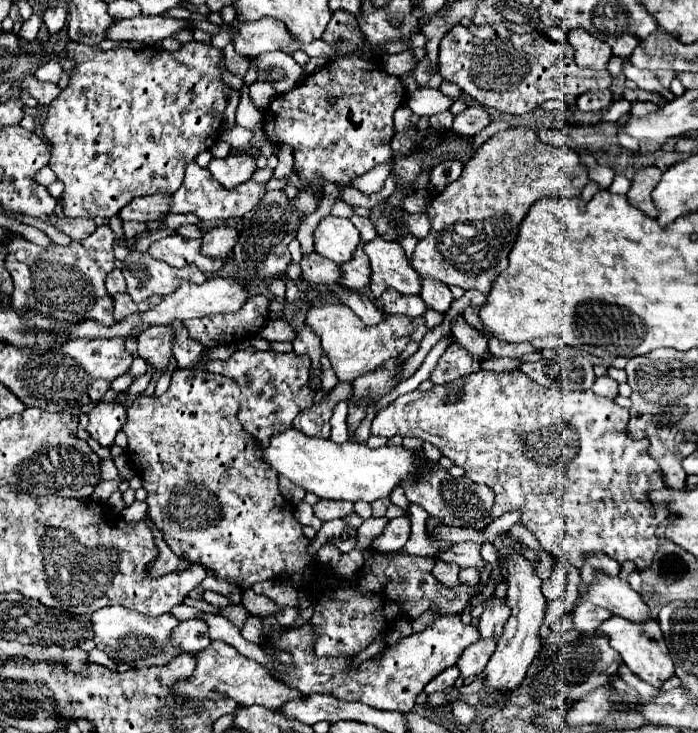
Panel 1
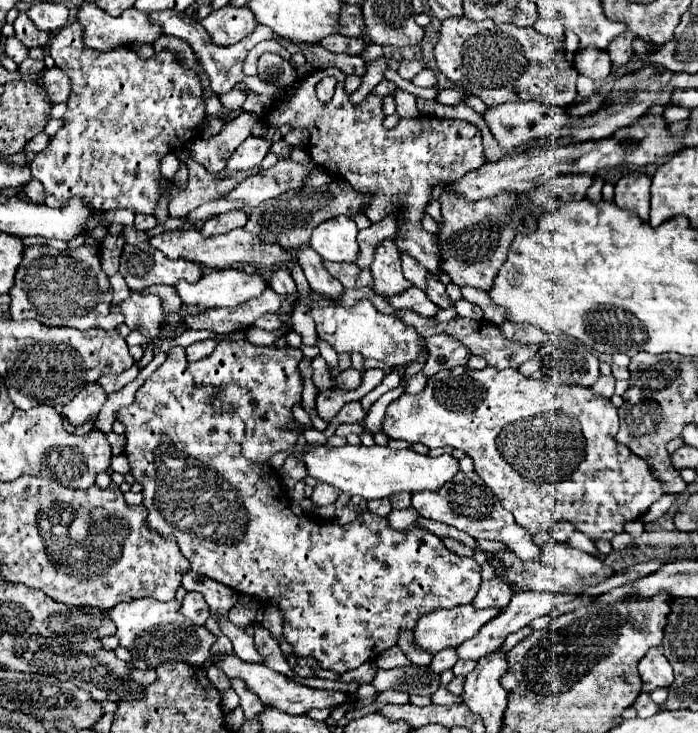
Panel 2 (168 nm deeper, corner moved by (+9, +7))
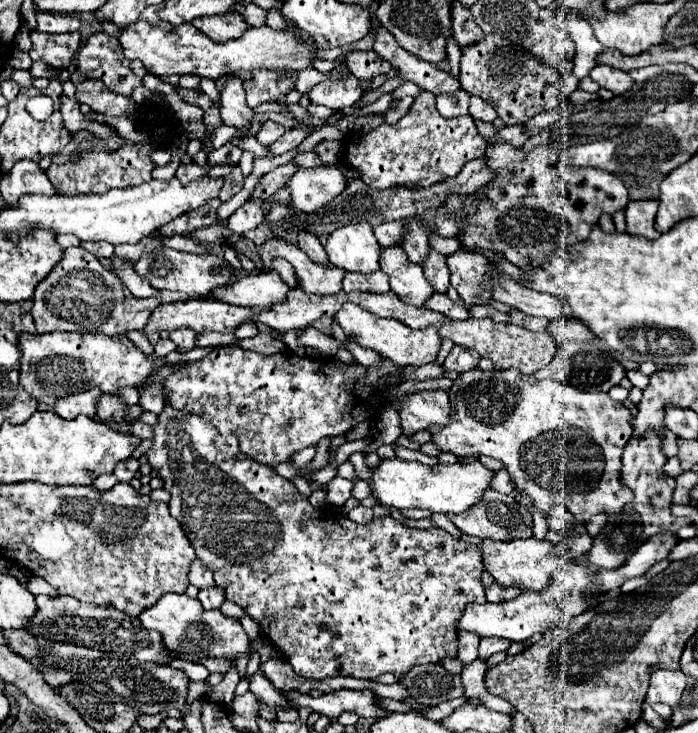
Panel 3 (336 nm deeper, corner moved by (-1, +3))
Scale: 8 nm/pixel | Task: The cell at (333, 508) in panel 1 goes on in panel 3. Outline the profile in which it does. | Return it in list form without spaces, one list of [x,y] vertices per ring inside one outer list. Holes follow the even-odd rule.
[[[334,478],[330,484],[328,484],[328,504],[332,506],[342,506],[348,498],[350,498],[350,490],[352,490],[352,482],[350,480],[344,480],[344,478]]]

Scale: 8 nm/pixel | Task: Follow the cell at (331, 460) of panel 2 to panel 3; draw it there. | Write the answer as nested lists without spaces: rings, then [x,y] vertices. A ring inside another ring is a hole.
[[[400,458],[380,460],[376,468],[370,470],[370,492],[372,496],[392,508],[426,508],[440,514],[460,514],[472,504],[476,504],[486,488],[490,488],[492,470],[486,470],[480,460],[466,464],[434,464],[426,466],[420,462],[406,462]]]

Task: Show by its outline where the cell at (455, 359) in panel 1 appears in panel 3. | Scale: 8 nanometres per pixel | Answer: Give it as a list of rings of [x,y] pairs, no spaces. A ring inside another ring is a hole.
[[[454,346],[448,354],[448,358],[444,360],[442,368],[444,370],[452,370],[452,372],[468,372],[472,368],[476,368],[480,362],[480,356],[474,350],[462,348],[462,346]]]

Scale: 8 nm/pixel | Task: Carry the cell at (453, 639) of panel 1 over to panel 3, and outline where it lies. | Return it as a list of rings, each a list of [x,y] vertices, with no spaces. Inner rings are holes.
[[[564,564],[554,572],[552,584],[544,592],[522,592],[516,600],[498,602],[498,604],[468,604],[462,612],[456,630],[472,632],[478,636],[500,636],[508,640],[528,640],[536,632],[546,632],[556,622],[558,626],[566,626],[570,618],[582,614],[588,608],[588,598],[582,598],[580,592],[592,586],[594,570],[584,568],[580,564]]]

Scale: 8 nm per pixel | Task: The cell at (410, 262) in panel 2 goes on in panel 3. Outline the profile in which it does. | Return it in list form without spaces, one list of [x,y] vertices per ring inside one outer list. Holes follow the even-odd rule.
[[[420,216],[408,220],[410,224],[410,232],[406,236],[406,242],[402,244],[402,248],[408,254],[408,260],[414,264],[424,264],[424,260],[428,258],[430,252],[430,244],[428,244],[428,230],[422,224]]]

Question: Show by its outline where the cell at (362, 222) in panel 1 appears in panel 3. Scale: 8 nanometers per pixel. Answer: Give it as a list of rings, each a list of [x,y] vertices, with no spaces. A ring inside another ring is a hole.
[[[390,222],[390,224],[382,224],[382,226],[376,226],[374,228],[374,234],[378,236],[378,242],[388,248],[388,246],[394,246],[400,242],[400,228],[402,228],[402,222]]]

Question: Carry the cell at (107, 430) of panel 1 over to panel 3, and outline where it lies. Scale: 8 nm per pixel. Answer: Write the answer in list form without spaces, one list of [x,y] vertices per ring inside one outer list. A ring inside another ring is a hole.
[[[90,388],[86,392],[80,394],[70,394],[62,400],[56,402],[54,412],[66,420],[72,420],[76,416],[88,416],[88,418],[96,418],[96,408],[98,408],[98,400],[100,400],[102,392],[100,388]]]

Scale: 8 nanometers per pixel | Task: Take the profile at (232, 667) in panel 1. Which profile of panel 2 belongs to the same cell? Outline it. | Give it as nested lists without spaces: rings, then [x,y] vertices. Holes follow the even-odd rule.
[[[236,654],[232,656],[220,656],[216,660],[216,668],[224,670],[228,674],[228,678],[242,678],[244,684],[266,704],[270,704],[272,708],[278,708],[282,712],[290,712],[290,714],[306,714],[312,708],[336,708],[340,704],[350,702],[346,692],[334,692],[334,690],[316,690],[316,688],[308,688],[302,684],[296,684],[294,680],[290,680],[284,674],[274,672],[272,668],[264,666],[264,664],[250,664],[250,662],[242,662]]]

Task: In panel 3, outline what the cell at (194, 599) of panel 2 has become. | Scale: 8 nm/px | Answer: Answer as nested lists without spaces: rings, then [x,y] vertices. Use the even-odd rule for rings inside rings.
[[[214,586],[214,588],[204,588],[204,590],[200,590],[198,600],[202,602],[202,606],[204,606],[206,610],[220,608],[222,602],[224,602],[224,590],[218,588],[218,586]]]

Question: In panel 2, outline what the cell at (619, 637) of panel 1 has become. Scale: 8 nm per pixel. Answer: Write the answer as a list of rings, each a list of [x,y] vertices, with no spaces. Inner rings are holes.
[[[650,648],[650,652],[640,660],[638,674],[642,680],[642,692],[652,692],[656,688],[668,688],[674,682],[672,664],[666,660],[662,648]]]

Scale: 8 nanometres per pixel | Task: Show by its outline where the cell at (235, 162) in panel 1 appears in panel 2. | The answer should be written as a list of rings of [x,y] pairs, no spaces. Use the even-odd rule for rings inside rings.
[[[248,136],[236,148],[236,152],[230,156],[228,168],[230,170],[250,170],[250,168],[258,166],[264,160],[264,156],[270,152],[270,146],[272,146],[272,142],[266,138]]]

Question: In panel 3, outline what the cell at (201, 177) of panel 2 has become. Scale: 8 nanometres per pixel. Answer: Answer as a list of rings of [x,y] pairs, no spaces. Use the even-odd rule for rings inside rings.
[[[286,164],[286,166],[278,166],[278,168],[274,168],[272,172],[264,174],[264,176],[260,178],[260,182],[254,186],[254,190],[252,190],[252,194],[250,194],[250,200],[254,200],[254,198],[266,200],[266,198],[272,196],[274,192],[278,192],[278,190],[284,186],[284,182],[290,180],[290,176],[296,172],[296,168],[298,168],[298,166],[294,166],[294,164]]]

